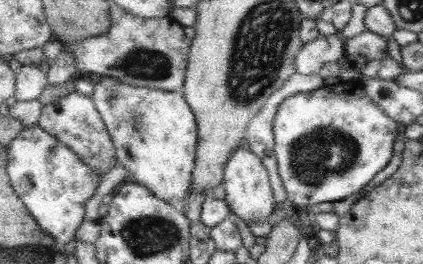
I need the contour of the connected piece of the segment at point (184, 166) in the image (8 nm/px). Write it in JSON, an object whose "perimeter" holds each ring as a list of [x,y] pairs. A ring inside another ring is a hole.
{"perimeter":[[[102,76],[95,85],[92,99],[111,132],[119,163],[130,172],[128,181],[142,183],[154,196],[184,208],[190,200],[193,184],[199,124],[182,92],[136,87],[114,77]],[[122,95],[128,97],[128,107],[116,107],[116,99]]]}

